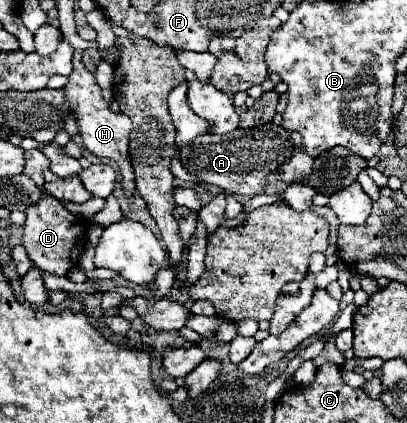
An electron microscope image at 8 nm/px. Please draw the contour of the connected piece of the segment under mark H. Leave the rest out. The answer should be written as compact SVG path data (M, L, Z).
M76 50L74 52L74 72L68 76L68 84L64 86L66 92L66 102L70 106L70 112L74 112L78 116L78 128L80 128L80 136L84 140L84 146L98 158L108 158L114 160L120 168L120 176L122 176L122 190L126 198L132 198L136 192L136 184L134 184L134 168L130 164L130 156L128 156L128 134L132 128L132 122L128 116L116 116L110 110L110 104L104 100L102 90L94 78L94 74L90 74L84 64L82 64L82 52Z

